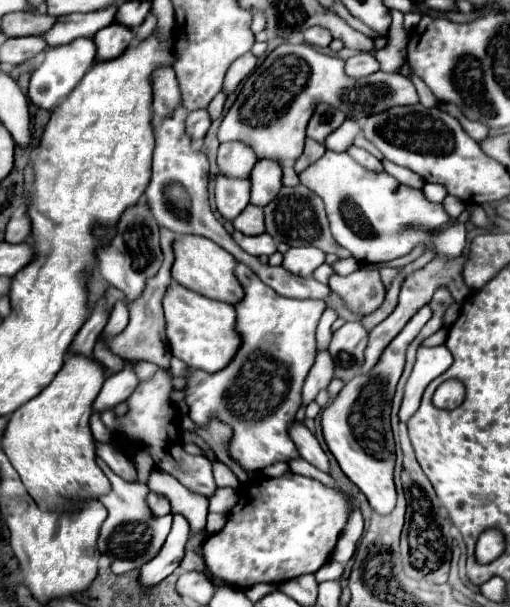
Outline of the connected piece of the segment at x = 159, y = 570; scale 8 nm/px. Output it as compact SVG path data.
M176 513L170 535L168 535L162 551L156 555L156 559L152 559L150 563L146 563L142 567L140 583L146 587L152 587L152 585L160 583L162 579L166 579L180 565L188 539L190 539L190 523L182 515Z

